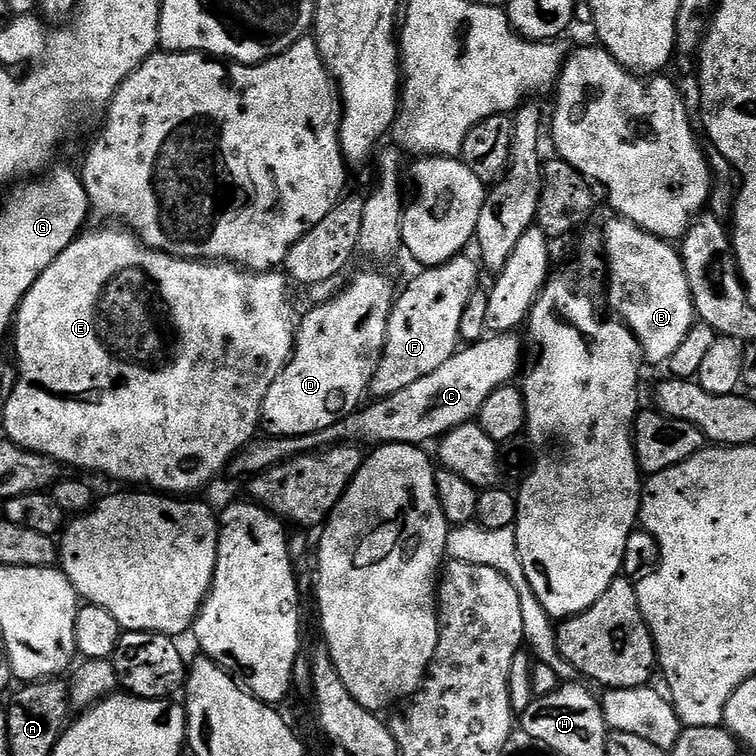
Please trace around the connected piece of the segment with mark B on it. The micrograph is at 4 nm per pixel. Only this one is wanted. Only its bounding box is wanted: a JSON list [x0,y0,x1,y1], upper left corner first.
[604,218,697,365]

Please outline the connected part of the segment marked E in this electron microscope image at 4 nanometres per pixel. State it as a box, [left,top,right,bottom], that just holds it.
[2,226,298,498]

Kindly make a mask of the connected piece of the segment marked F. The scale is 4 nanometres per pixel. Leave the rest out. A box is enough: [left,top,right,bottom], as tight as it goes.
[371,254,482,398]

